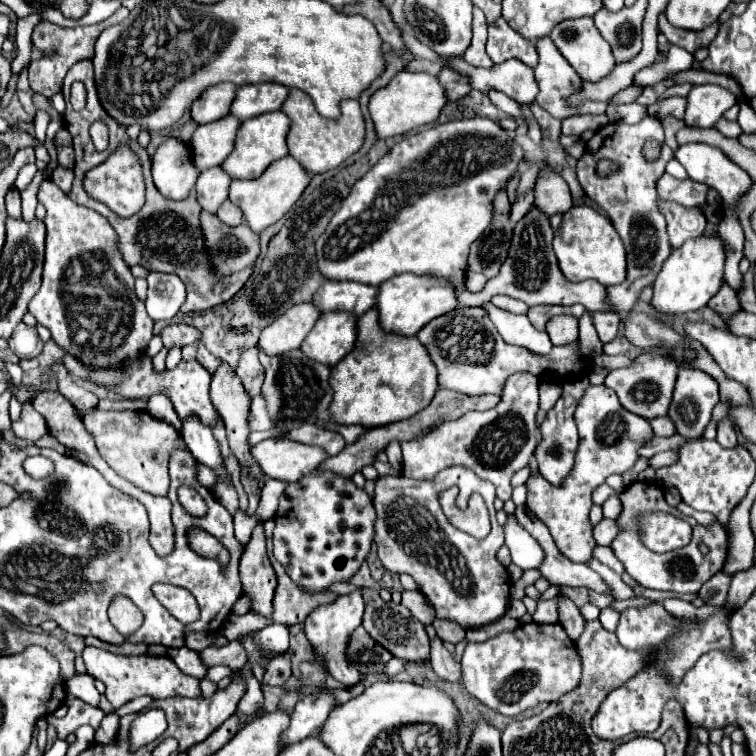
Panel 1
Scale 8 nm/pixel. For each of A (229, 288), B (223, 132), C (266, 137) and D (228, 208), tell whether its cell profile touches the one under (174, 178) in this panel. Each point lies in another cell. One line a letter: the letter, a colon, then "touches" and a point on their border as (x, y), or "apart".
A: touches (159, 190)
B: touches (192, 158)
C: apart
D: apart

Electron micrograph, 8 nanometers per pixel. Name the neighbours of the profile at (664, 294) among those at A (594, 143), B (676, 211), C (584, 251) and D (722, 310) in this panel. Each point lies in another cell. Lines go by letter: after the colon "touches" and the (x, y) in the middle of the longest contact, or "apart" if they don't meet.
A: touches (661, 267)
B: touches (688, 239)
C: apart
D: touches (716, 293)

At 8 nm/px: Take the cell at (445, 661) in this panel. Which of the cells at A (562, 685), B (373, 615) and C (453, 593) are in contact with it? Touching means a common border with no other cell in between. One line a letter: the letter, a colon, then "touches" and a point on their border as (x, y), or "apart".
A: touches (460, 670)
B: touches (430, 648)
C: apart

